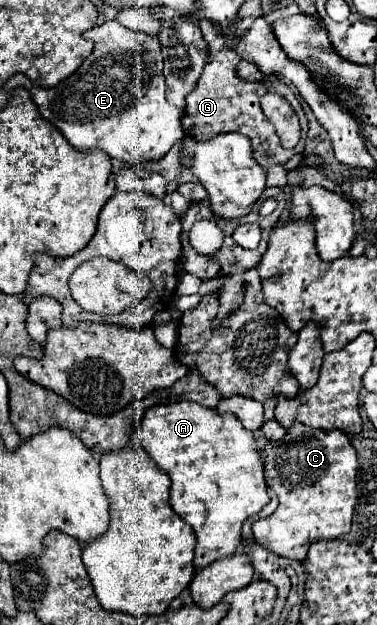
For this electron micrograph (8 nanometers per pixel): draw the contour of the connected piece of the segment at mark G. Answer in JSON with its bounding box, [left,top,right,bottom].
[183,22,307,170]

